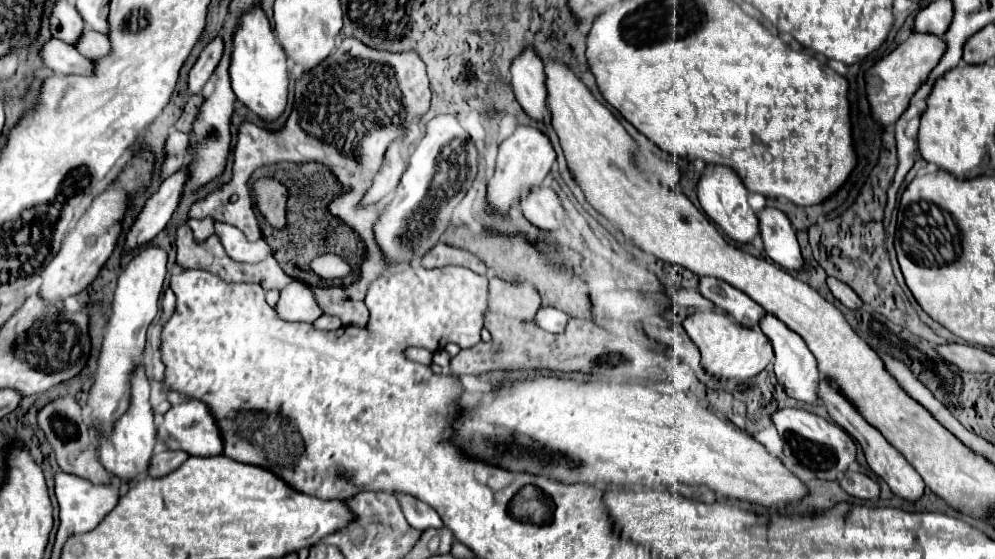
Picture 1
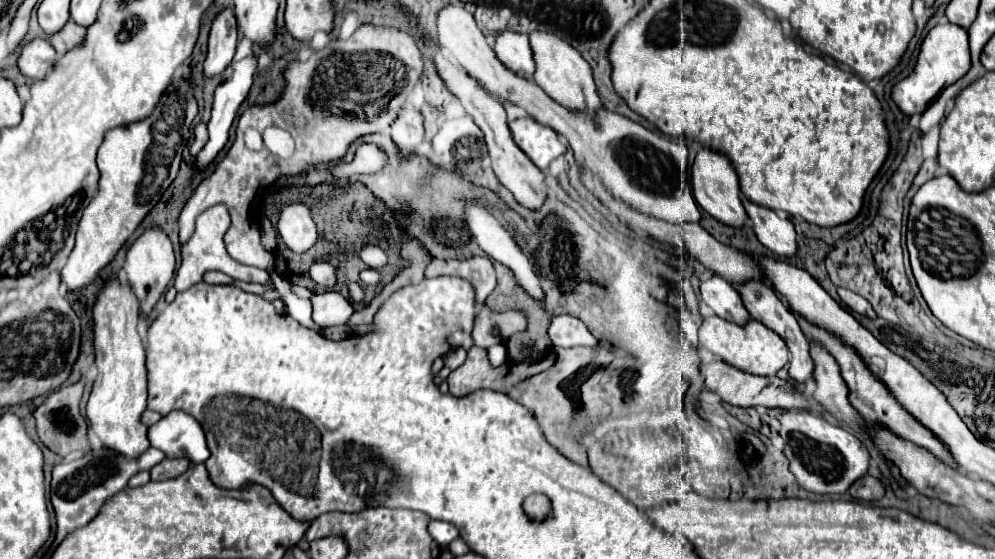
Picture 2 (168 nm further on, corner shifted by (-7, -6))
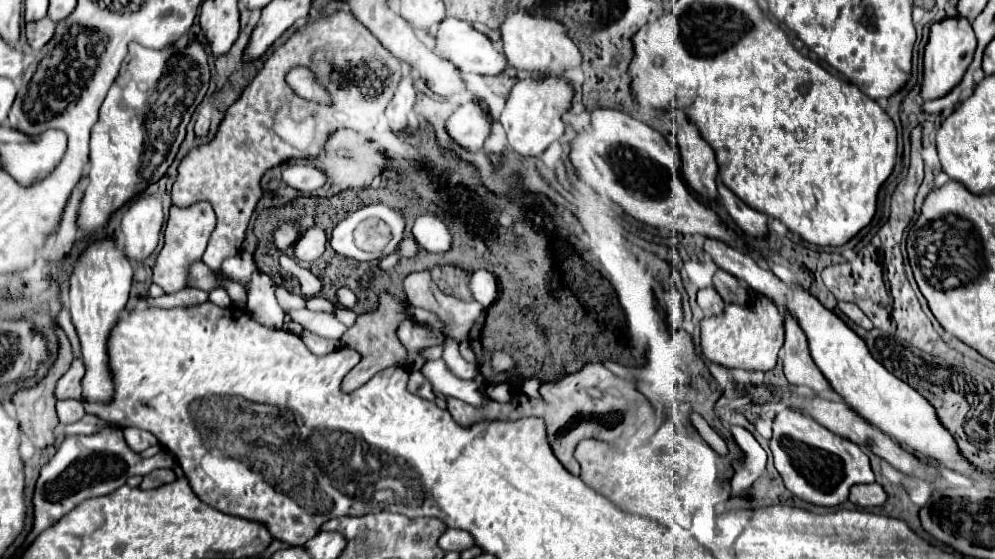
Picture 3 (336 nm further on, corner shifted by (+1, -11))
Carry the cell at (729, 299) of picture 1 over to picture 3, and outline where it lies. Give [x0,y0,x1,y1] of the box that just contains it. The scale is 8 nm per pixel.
[697,286,725,316]

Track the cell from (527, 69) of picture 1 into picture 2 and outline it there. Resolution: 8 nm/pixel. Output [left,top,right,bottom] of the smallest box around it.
[493,31,535,79]

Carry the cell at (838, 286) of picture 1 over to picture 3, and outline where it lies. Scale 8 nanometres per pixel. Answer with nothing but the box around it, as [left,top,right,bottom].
[839,302,873,330]

